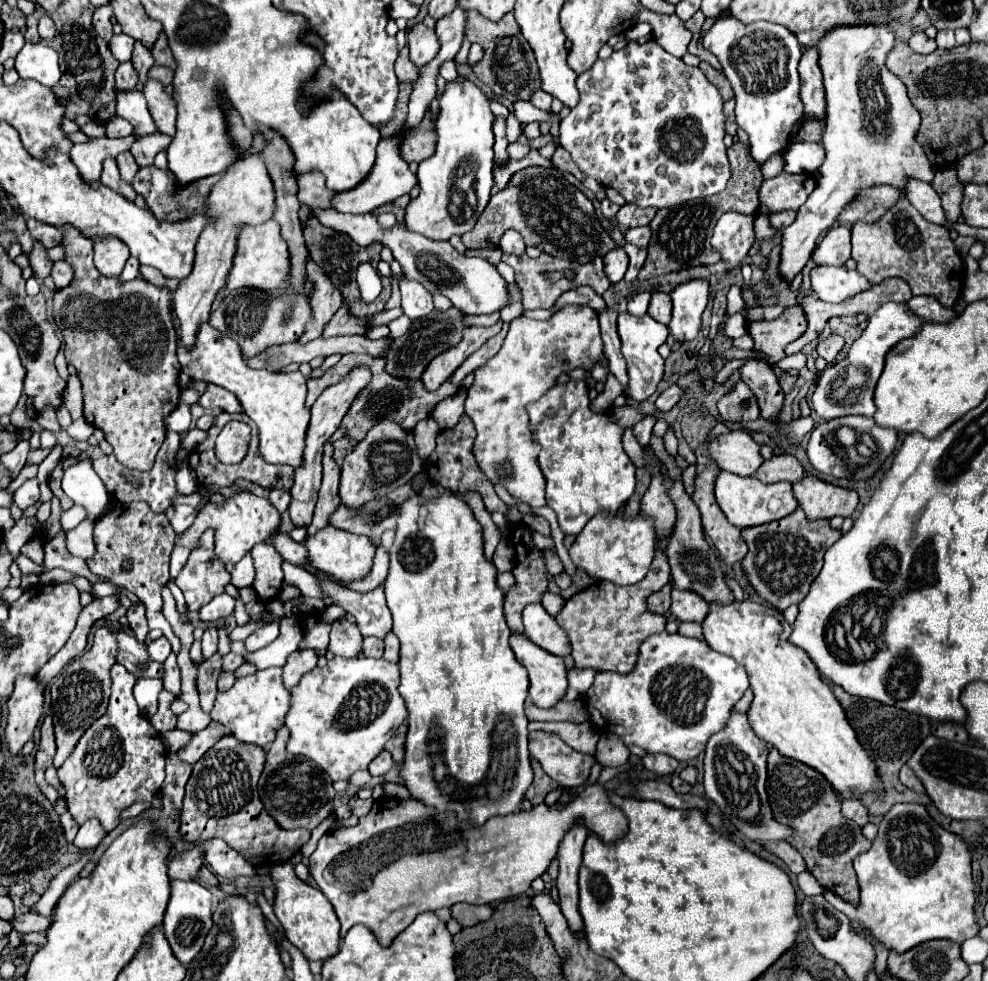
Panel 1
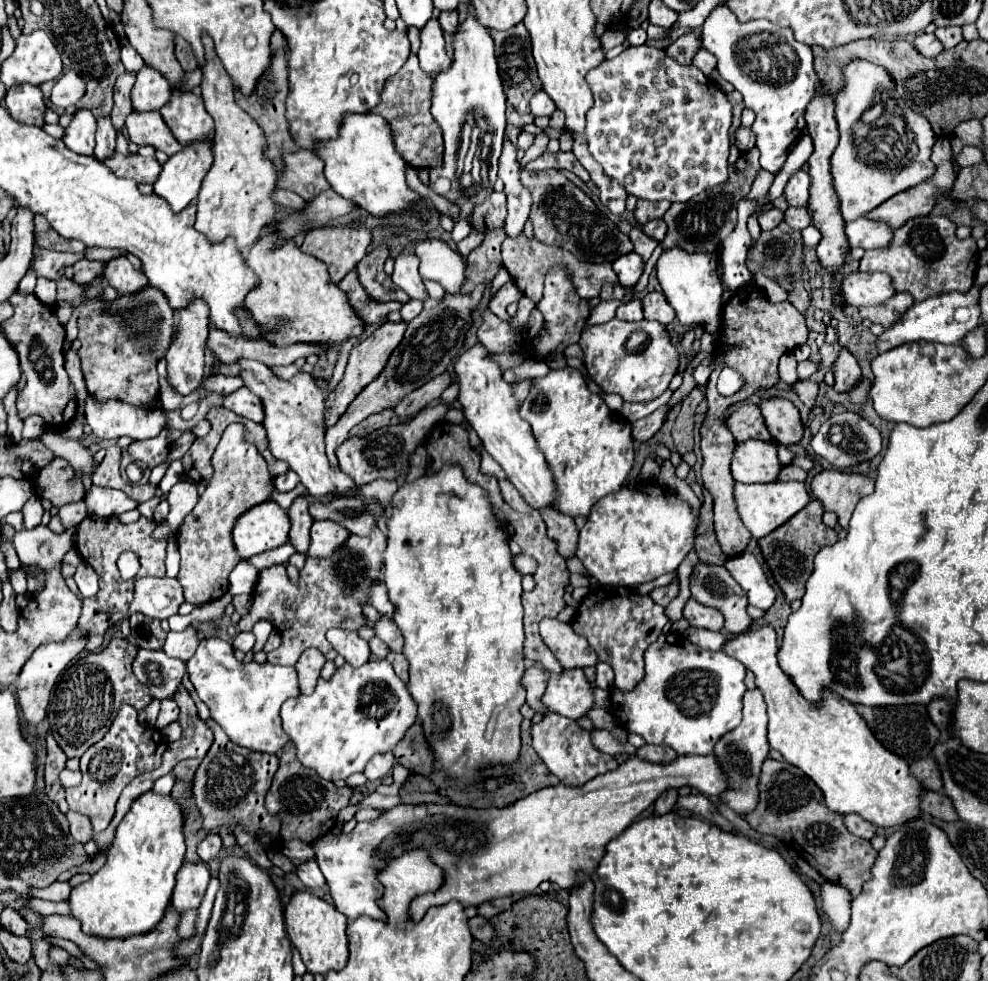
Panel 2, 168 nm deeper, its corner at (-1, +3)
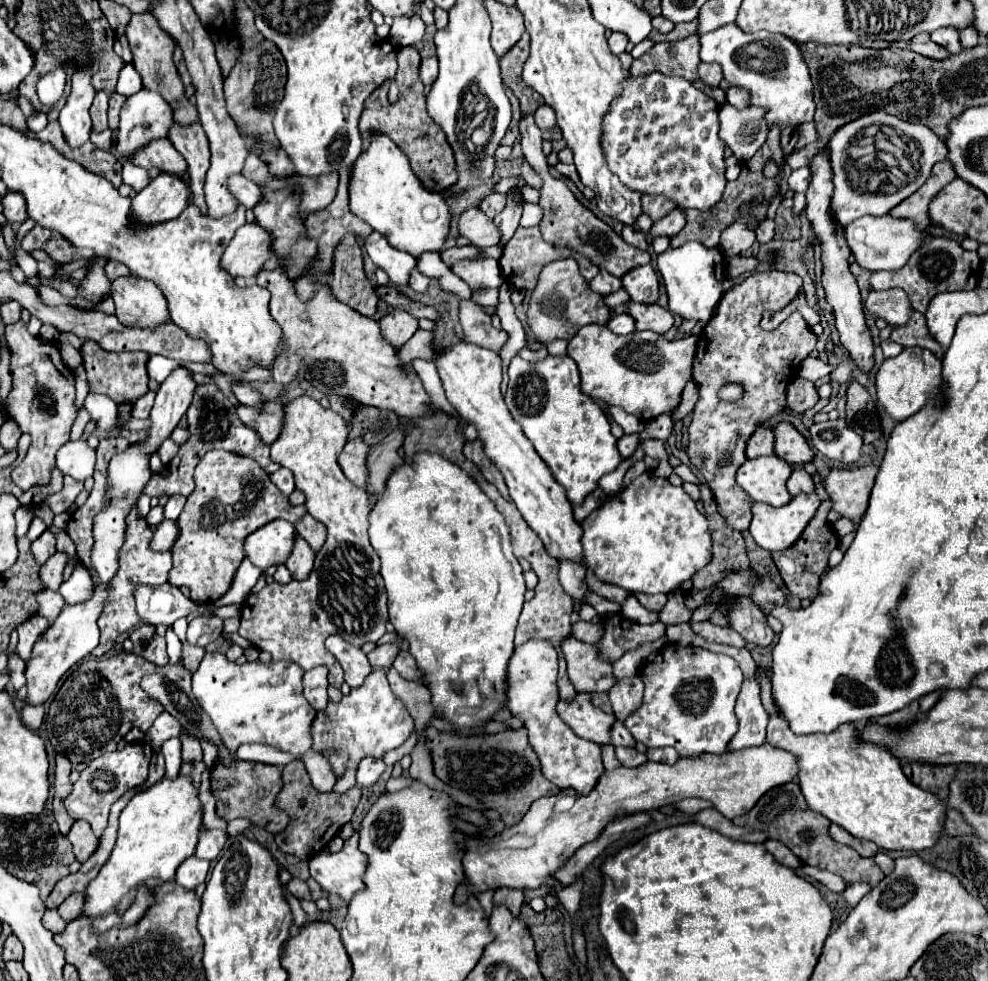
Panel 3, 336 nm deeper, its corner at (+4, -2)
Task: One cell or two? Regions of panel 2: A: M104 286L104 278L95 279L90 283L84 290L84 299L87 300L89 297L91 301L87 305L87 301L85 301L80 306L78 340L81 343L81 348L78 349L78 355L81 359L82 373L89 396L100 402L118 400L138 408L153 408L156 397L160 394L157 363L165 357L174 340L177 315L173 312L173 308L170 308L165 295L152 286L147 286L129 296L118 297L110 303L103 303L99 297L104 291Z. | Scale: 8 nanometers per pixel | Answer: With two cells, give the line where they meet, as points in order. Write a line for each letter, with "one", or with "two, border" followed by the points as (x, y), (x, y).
A: one

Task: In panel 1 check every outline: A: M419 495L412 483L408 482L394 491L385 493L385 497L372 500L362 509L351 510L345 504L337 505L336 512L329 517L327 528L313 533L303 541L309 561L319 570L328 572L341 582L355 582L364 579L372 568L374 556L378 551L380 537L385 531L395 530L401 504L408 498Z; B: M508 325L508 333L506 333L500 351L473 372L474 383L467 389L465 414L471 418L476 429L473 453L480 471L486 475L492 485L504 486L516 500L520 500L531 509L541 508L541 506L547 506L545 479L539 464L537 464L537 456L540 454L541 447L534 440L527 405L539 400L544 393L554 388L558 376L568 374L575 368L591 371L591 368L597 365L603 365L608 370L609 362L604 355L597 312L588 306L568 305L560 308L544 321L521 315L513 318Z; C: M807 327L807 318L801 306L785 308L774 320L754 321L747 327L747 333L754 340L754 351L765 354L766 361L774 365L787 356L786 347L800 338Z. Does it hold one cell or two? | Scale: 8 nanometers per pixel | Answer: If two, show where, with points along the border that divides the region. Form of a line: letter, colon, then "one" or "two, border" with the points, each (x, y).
A: two, border (329, 525), (366, 535), (378, 545)
B: one
C: one

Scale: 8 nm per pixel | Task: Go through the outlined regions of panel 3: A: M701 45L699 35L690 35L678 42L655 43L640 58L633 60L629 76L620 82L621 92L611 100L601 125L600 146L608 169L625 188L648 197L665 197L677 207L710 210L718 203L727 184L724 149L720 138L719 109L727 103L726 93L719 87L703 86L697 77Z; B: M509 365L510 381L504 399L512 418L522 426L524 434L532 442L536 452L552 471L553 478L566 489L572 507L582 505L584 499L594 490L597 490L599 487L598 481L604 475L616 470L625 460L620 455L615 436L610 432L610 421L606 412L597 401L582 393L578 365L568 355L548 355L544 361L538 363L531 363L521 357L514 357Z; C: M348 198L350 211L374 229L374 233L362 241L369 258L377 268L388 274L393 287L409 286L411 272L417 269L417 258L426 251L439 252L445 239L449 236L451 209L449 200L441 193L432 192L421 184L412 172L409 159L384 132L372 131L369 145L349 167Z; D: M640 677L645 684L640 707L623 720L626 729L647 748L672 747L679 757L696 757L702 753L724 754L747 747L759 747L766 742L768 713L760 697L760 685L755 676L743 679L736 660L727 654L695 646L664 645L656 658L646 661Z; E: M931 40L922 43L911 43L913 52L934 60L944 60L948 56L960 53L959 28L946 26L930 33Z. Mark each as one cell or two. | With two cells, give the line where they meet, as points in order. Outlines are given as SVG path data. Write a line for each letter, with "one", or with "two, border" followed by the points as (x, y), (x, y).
A: two, border (629, 75), (657, 70), (666, 74), (680, 76), (691, 81), (720, 105)
B: one
C: two, border (374, 231), (378, 231), (391, 245), (400, 250), (407, 251), (416, 259)
D: two, border (743, 679), (733, 707), (738, 720), (738, 727), (727, 743), (727, 750)
E: two, border (931, 39), (941, 45), (951, 54)

